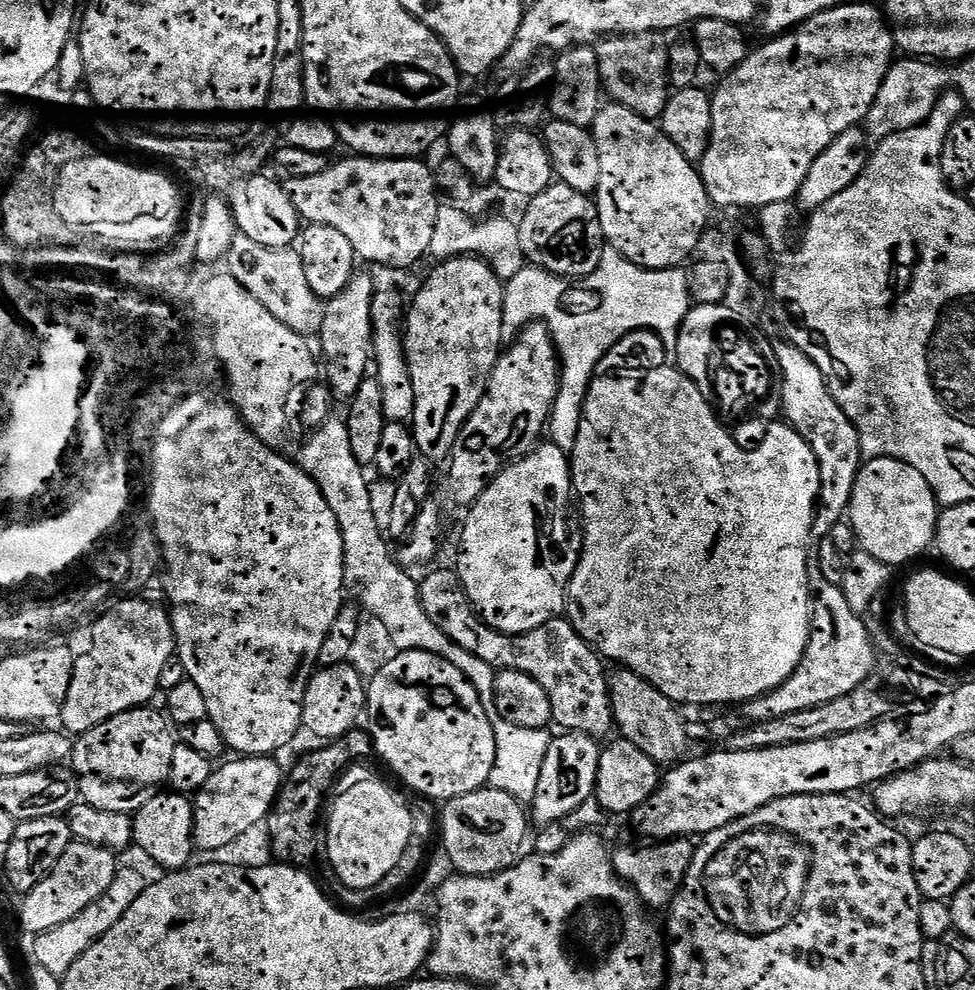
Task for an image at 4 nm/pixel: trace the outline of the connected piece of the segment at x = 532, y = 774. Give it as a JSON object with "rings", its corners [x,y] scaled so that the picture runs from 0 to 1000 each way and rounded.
{"rings":[[[338,422],[322,435],[319,435],[312,448],[299,459],[301,466],[312,474],[317,481],[323,485],[334,507],[338,509],[338,515],[343,515],[343,523],[347,525],[351,547],[353,548],[353,576],[354,579],[366,582],[373,589],[373,606],[377,609],[377,616],[384,626],[394,629],[398,634],[398,639],[407,655],[411,658],[431,658],[443,660],[452,667],[458,668],[465,672],[475,683],[479,684],[481,689],[486,692],[488,700],[491,701],[491,708],[494,715],[503,727],[504,735],[508,741],[508,774],[506,783],[508,785],[518,784],[523,790],[533,790],[533,798],[539,804],[549,805],[553,801],[555,793],[555,775],[558,772],[558,761],[560,759],[560,743],[555,736],[537,735],[527,733],[526,730],[519,729],[514,723],[514,719],[509,711],[509,680],[508,674],[504,673],[502,668],[494,667],[492,664],[474,656],[468,652],[453,636],[443,628],[437,620],[431,606],[430,587],[426,586],[416,578],[413,573],[405,572],[402,574],[402,566],[398,563],[398,558],[394,555],[395,542],[390,537],[387,528],[384,525],[383,512],[379,511],[379,493],[378,482],[373,482],[375,477],[374,470],[369,469],[363,461],[362,452],[359,451],[359,438],[352,423],[344,424]]]}

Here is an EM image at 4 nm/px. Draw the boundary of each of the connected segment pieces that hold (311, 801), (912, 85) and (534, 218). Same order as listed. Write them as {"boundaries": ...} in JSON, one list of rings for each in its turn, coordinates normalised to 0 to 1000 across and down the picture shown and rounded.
{"boundaries":[[[[359,738],[353,743],[346,743],[333,756],[324,756],[316,760],[304,773],[293,780],[293,787],[287,793],[287,800],[275,821],[279,863],[286,872],[297,873],[301,877],[321,879],[334,865],[334,840],[330,835],[330,825],[334,820],[332,803],[336,792],[349,784],[349,779],[360,768],[369,768],[372,764],[382,764],[384,753],[376,738]]],[[[923,59],[911,70],[909,79],[901,91],[901,99],[890,113],[889,128],[912,138],[918,133],[931,132],[948,125],[965,97],[977,88],[975,68],[944,59]]],[[[570,184],[560,193],[545,199],[541,206],[542,211],[538,212],[537,219],[532,220],[531,227],[535,253],[549,270],[558,271],[567,278],[577,281],[585,281],[585,279],[598,281],[615,268],[615,262],[619,260],[622,254],[622,243],[610,201],[604,195],[594,194],[585,188]]]]}

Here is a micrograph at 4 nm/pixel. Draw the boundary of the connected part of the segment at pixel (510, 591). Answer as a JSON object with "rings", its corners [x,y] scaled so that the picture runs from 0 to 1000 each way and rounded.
{"rings":[[[558,446],[553,452],[545,454],[541,459],[534,460],[528,467],[522,468],[514,473],[512,479],[505,484],[499,495],[494,498],[483,513],[479,514],[476,525],[476,534],[472,537],[472,563],[466,569],[468,578],[472,581],[473,592],[484,613],[491,619],[502,633],[519,641],[539,641],[542,637],[552,636],[558,629],[573,623],[578,617],[578,605],[583,602],[583,589],[587,586],[587,581],[591,578],[591,569],[596,569],[597,562],[587,551],[587,541],[583,538],[583,508],[588,508],[589,494],[587,492],[587,474],[584,462],[572,451],[565,446]]]}

